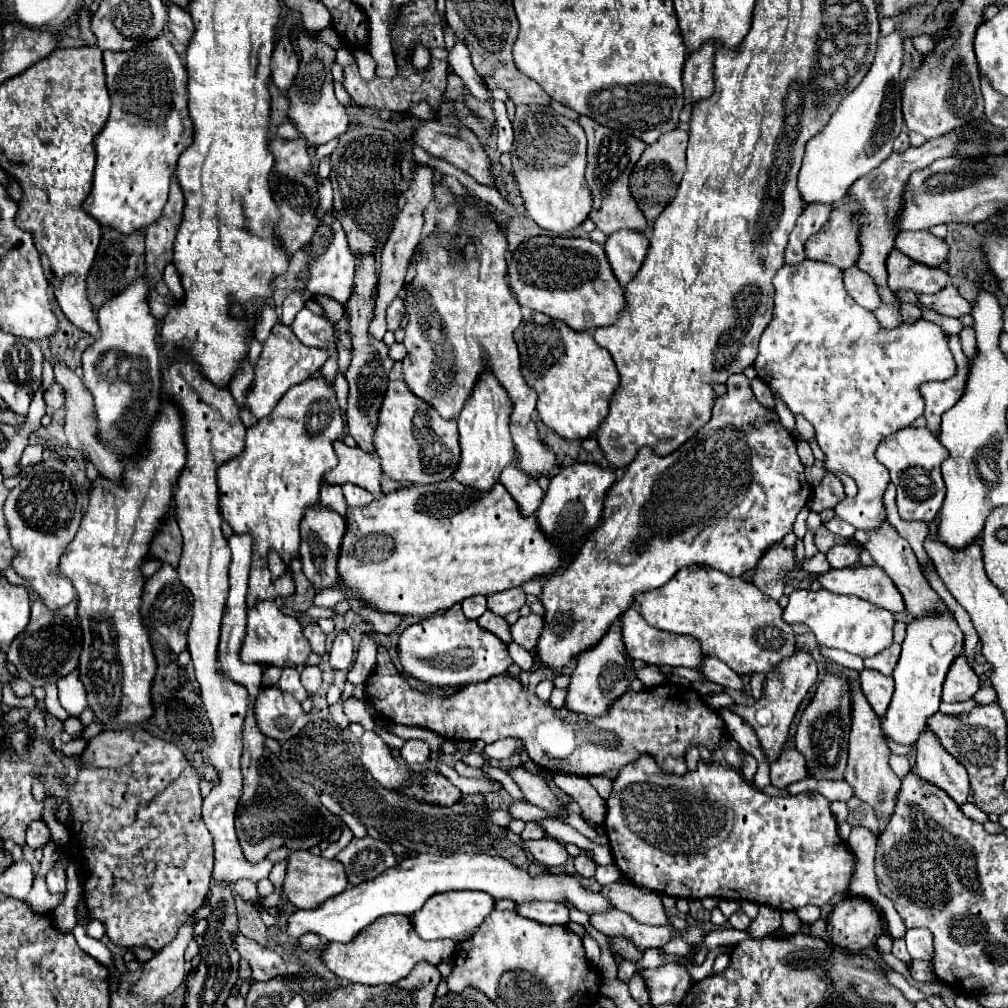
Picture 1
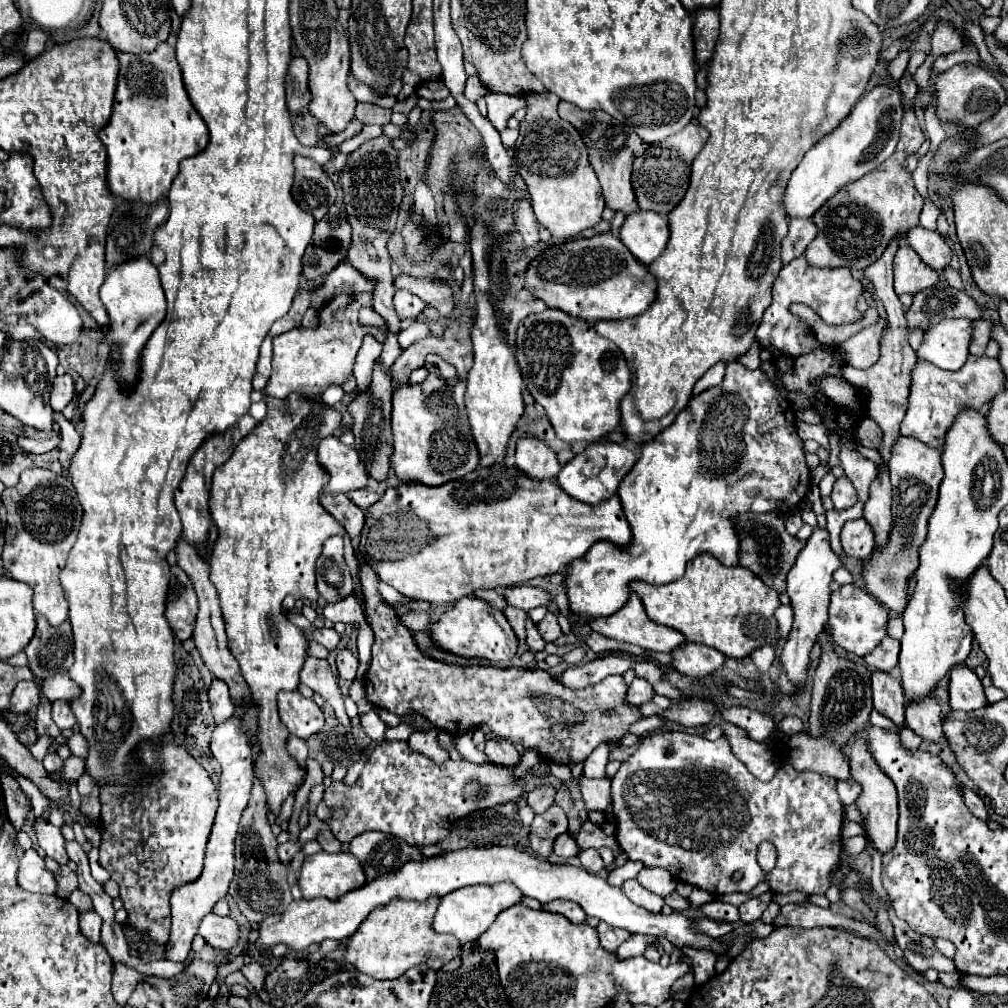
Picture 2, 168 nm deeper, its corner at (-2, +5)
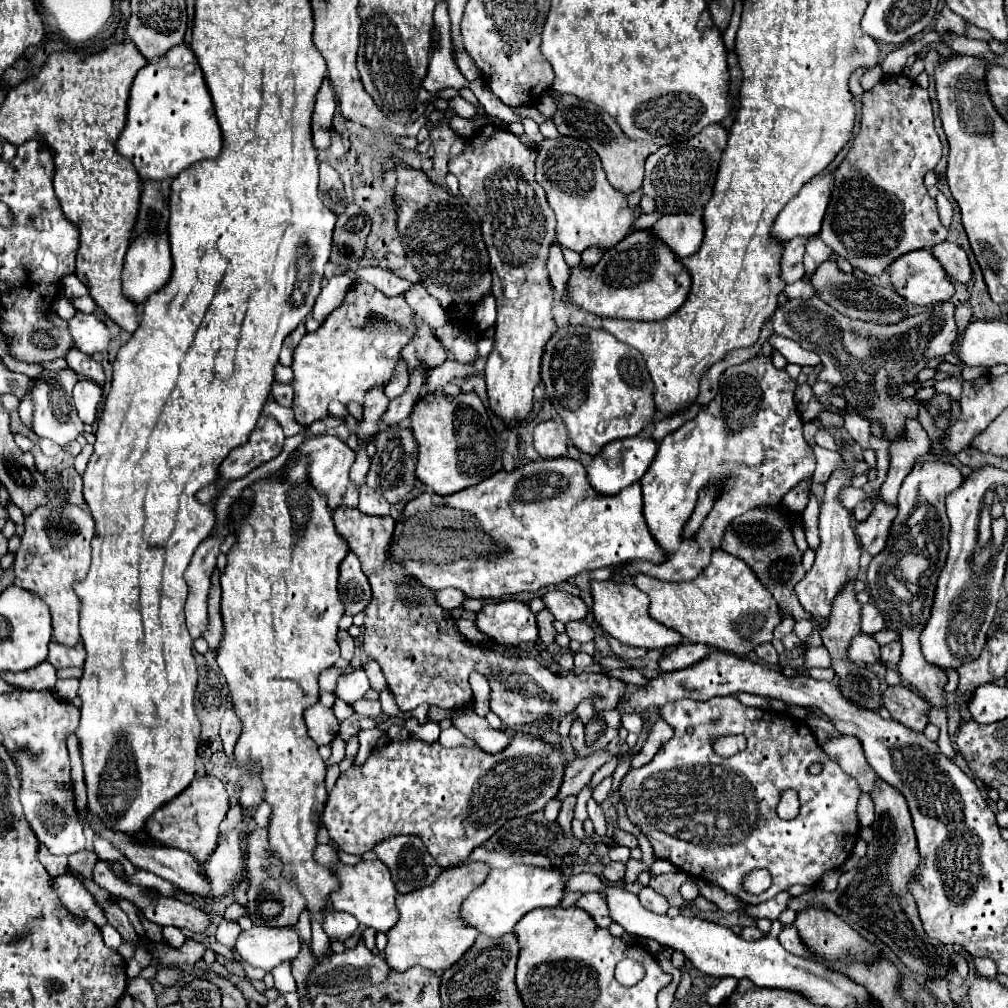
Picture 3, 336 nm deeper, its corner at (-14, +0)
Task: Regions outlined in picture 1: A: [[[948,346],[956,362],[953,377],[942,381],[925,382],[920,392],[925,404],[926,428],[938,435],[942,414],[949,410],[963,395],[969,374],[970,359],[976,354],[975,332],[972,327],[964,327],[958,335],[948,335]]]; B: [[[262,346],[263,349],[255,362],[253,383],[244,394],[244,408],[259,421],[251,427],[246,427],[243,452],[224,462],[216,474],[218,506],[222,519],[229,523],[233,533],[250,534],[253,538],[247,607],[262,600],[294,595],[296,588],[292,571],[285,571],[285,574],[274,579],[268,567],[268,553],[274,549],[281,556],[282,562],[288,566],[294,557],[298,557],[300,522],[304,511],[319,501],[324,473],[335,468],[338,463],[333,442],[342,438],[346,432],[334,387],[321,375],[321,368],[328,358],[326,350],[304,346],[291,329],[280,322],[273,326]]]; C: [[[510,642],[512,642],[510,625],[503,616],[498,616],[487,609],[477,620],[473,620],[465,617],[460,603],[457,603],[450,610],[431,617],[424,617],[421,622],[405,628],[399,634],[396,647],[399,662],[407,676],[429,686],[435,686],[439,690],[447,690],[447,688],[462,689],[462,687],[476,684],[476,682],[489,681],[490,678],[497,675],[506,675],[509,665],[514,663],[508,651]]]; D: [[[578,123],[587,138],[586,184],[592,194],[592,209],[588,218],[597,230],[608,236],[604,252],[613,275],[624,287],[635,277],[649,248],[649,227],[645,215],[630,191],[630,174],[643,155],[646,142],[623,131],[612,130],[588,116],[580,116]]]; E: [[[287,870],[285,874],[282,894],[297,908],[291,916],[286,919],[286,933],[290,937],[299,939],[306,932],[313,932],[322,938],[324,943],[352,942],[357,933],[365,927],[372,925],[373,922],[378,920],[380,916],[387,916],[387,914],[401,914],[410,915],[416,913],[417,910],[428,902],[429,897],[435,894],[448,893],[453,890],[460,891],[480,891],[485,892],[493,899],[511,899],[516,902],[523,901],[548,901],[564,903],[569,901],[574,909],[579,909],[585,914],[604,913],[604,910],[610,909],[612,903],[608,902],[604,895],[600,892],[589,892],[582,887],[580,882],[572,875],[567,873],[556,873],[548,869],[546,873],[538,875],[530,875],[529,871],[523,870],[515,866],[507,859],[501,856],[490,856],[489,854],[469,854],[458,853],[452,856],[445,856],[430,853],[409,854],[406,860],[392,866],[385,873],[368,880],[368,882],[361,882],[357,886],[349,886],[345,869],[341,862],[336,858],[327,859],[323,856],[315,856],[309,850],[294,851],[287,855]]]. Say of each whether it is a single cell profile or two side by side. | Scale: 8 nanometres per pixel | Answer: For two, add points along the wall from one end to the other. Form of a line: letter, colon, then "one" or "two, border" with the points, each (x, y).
A: two, border (958, 335), (962, 352), (969, 359)
B: two, border (320, 374), (307, 377), (293, 385), (278, 400), (266, 418), (259, 420)
C: two, border (477, 620), (481, 627), (494, 633), (507, 645)
D: two, border (648, 232), (622, 228), (614, 231), (608, 237)
E: two, border (349, 886), (312, 909), (297, 909)

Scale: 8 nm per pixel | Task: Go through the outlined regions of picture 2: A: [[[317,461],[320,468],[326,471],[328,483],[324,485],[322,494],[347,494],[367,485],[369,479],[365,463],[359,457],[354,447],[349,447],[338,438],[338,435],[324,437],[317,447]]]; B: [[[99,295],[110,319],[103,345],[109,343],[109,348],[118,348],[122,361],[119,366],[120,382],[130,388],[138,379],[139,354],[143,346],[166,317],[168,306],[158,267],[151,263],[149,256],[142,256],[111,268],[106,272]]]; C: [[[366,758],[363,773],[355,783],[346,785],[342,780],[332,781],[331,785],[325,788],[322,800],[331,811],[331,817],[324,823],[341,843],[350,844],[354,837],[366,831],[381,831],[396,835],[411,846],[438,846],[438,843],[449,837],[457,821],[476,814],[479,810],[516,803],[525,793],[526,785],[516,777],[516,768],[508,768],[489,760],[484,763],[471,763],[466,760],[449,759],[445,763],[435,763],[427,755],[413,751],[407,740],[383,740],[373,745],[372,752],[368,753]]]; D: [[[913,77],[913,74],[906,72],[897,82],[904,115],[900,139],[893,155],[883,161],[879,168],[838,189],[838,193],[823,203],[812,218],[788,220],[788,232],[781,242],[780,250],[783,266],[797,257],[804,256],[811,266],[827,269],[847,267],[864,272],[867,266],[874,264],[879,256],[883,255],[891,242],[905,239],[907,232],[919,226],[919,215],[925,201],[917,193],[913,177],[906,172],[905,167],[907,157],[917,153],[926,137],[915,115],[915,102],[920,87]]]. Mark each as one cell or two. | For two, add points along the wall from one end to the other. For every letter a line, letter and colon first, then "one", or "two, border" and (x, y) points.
A: one
B: one
C: one
D: two, border (812, 217), (812, 221), (817, 229), (816, 235), (805, 247), (804, 255)

